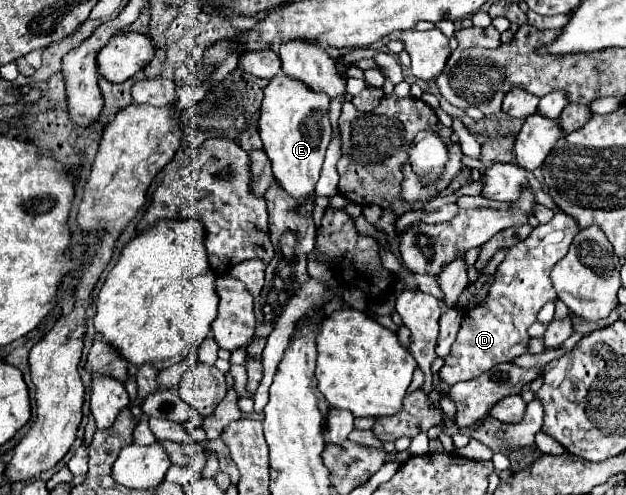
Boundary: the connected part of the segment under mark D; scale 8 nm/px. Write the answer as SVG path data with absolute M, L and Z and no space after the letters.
M557 211L549 223L537 225L527 239L509 249L507 257L495 271L495 283L489 287L487 299L463 315L457 339L439 371L443 383L455 385L459 381L471 381L489 371L493 365L513 361L515 357L527 353L531 341L527 329L537 321L539 309L547 301L557 299L549 273L553 265L567 253L577 233L577 223L563 211Z

